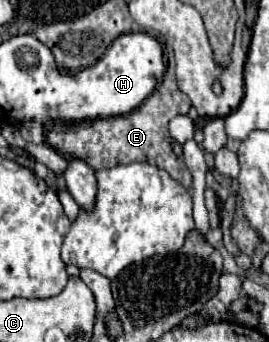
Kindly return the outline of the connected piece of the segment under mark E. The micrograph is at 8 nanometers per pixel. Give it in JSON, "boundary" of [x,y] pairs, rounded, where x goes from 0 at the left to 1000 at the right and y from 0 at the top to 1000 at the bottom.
{"boundary":[[[628,173],[621,213],[606,243],[584,249],[576,272],[554,278],[502,325],[442,342],[398,342],[398,348],[353,348],[338,365],[309,371],[264,371],[249,383],[190,383],[175,395],[175,418],[212,436],[234,453],[264,453],[264,465],[309,465],[316,477],[338,477],[353,494],[390,494],[390,488],[428,488],[428,482],[465,482],[465,477],[502,477],[502,471],[546,471],[561,482],[584,482],[613,494],[651,529],[665,529],[680,547],[710,547],[710,506],[688,488],[680,465],[658,459],[643,442],[643,406],[621,389],[621,360],[651,336],[688,336],[710,313],[710,295],[680,266],[665,266],[651,243],[651,202],[643,178]]]}

